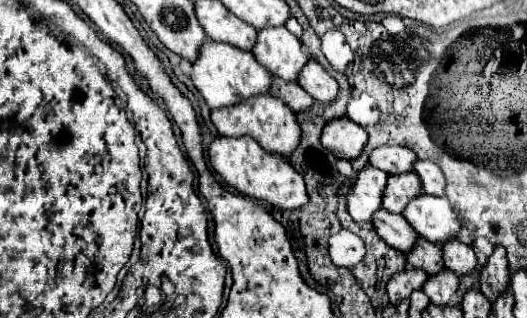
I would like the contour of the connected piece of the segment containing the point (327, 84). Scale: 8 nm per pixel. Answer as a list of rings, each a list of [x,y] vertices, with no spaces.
[[[310,59],[298,75],[298,85],[320,103],[332,103],[338,97],[338,83],[328,75],[318,61]]]

